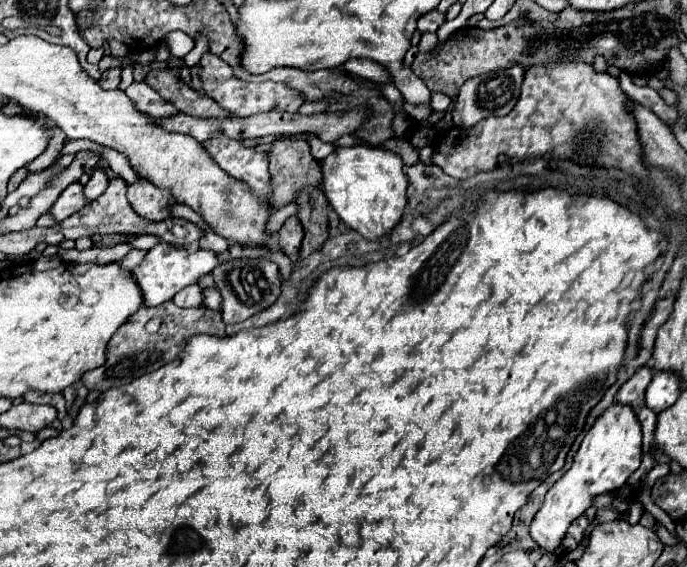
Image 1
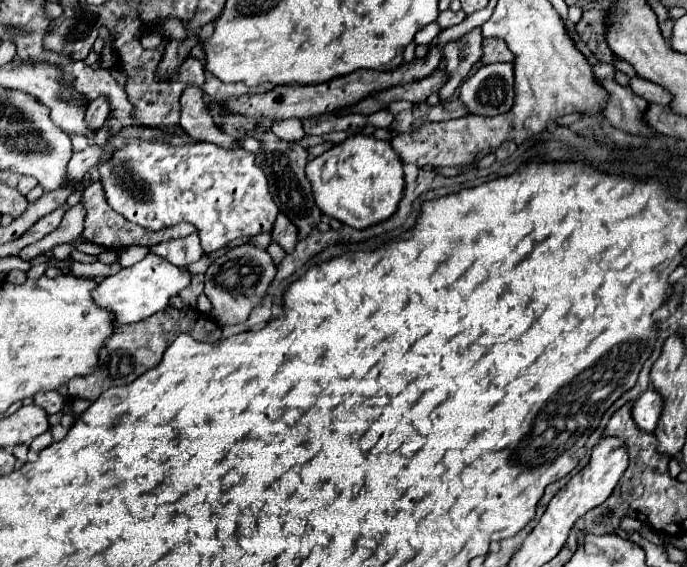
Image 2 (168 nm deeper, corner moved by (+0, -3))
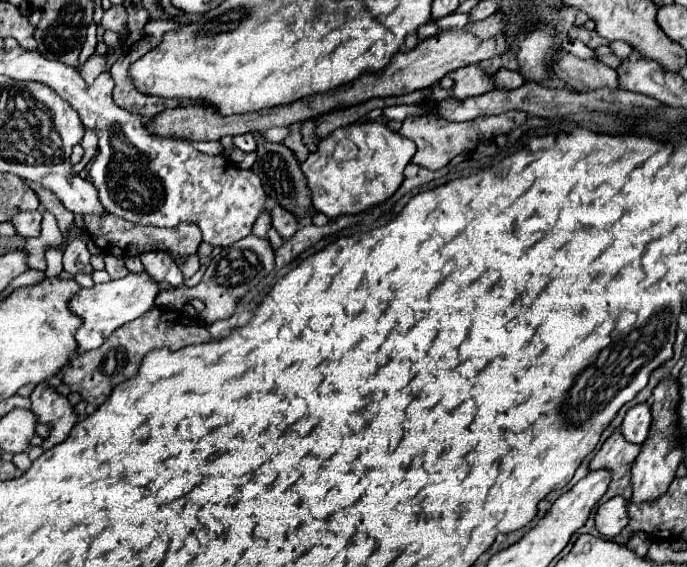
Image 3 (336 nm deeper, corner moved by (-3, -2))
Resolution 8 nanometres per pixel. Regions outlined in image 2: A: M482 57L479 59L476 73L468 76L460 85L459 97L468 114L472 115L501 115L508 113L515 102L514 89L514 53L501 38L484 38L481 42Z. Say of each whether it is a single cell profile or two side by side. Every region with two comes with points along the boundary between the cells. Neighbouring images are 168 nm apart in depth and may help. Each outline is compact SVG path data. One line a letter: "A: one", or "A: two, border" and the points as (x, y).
A: two, border (511, 62), (500, 61), (479, 65)

